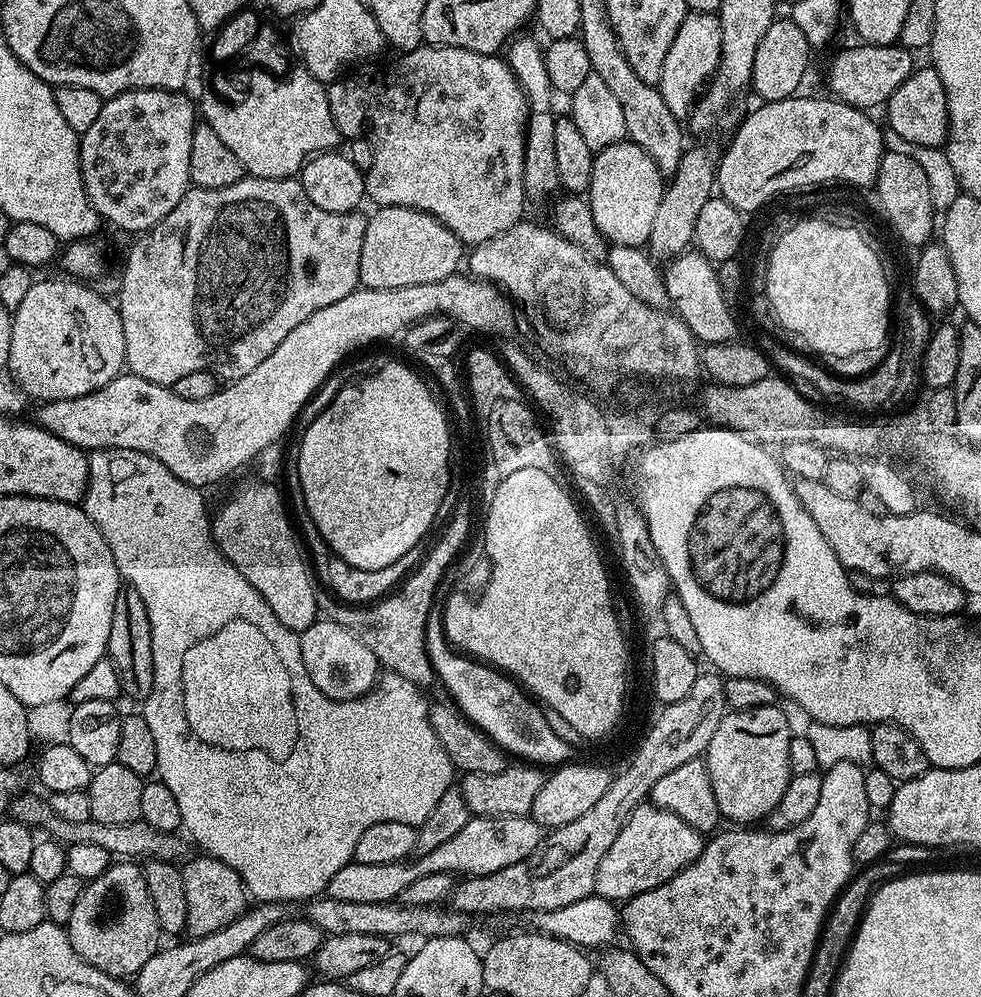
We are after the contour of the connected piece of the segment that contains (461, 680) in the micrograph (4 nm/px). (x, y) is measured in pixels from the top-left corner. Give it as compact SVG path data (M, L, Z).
M443 603L433 604L430 610L426 646L428 656L432 660L432 671L438 680L448 687L447 695L464 711L465 716L499 748L503 748L509 757L516 756L512 758L519 758L533 766L559 766L573 759L571 746L552 729L551 722L543 716L545 713L541 705L529 699L522 691L521 685L502 676L492 676L492 672L484 672L483 662L457 650L449 642L444 633Z

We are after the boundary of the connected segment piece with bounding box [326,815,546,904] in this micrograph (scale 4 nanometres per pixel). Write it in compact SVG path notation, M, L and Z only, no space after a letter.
M531 815L473 816L471 820L466 822L466 826L462 826L462 830L458 830L458 834L454 834L454 838L442 842L442 846L437 846L434 850L417 855L415 857L417 860L407 858L387 863L371 863L370 865L353 860L351 864L342 866L342 870L338 870L338 874L334 874L334 878L330 878L326 892L331 899L338 902L391 904L399 901L402 890L406 890L406 886L414 886L414 882L418 878L423 878L426 874L438 874L439 872L457 874L456 872L461 872L460 876L467 878L470 876L485 876L486 874L494 874L498 870L506 870L506 866L514 866L514 862L522 862L522 858L530 855L540 845L540 841L544 839L545 835L545 829L541 828L538 822L534 822Z

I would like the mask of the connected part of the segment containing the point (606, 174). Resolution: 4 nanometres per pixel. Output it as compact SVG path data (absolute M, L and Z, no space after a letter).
M627 138L595 153L586 199L594 214L594 222L609 245L635 248L647 245L650 229L654 226L654 214L658 214L665 187L665 177L658 166L654 166L650 154Z

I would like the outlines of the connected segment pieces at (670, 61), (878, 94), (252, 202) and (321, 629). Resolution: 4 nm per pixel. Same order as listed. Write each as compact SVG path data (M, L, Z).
M689 11L688 17L678 26L678 34L674 34L674 42L670 42L670 50L666 53L666 62L662 62L662 78L658 85L670 114L684 118L692 111L702 89L716 75L716 67L720 64L720 47L722 46L722 26L720 17L715 12Z
M857 43L857 48L844 48L828 68L828 88L835 99L861 110L887 105L890 94L910 78L914 70L913 53L894 44Z
M245 175L244 179L234 182L234 186L225 188L189 187L188 193L147 232L128 252L128 261L124 264L124 277L120 280L120 300L118 307L122 318L122 334L126 338L124 363L127 371L138 378L146 378L146 382L174 386L178 378L186 378L186 374L195 372L211 372L213 376L224 382L235 382L258 366L258 362L266 362L270 354L274 354L277 346L282 346L282 338L294 330L314 310L322 310L322 306L330 306L330 302L338 302L338 298L346 298L346 294L355 292L360 284L360 263L362 262L362 238L366 238L368 221L365 213L331 212L314 206L310 198L306 198L306 190L302 190L299 179L289 178L275 180L274 178L258 178Z
M318 618L306 629L299 633L300 649L302 650L302 666L306 666L306 674L310 674L310 682L329 700L357 700L360 696L367 695L378 683L378 677L382 672L382 665L376 656L358 639L346 626L327 618Z

